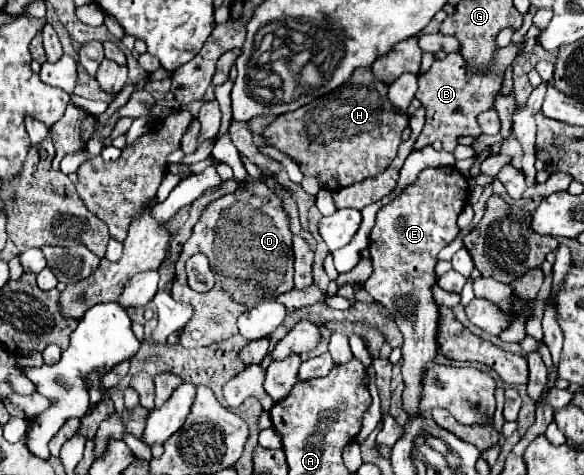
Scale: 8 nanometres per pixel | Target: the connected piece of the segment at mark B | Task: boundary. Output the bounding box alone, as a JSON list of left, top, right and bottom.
[414,45,518,153]

